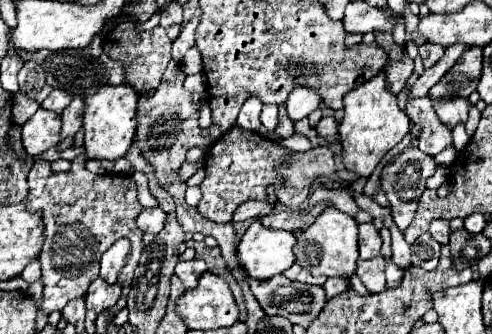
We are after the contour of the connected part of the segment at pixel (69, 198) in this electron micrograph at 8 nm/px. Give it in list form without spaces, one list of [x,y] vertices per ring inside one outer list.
[[[78,154],[68,172],[54,172],[50,162],[36,160],[28,174],[30,194],[26,200],[28,211],[44,214],[44,246],[40,252],[42,266],[42,304],[40,310],[48,316],[62,310],[72,298],[80,298],[88,292],[92,280],[98,278],[102,254],[120,238],[132,242],[130,254],[118,274],[118,284],[128,286],[132,282],[134,268],[138,266],[140,252],[144,248],[136,218],[142,206],[136,198],[136,182],[132,176],[118,174],[92,174],[86,170],[86,154]]]

